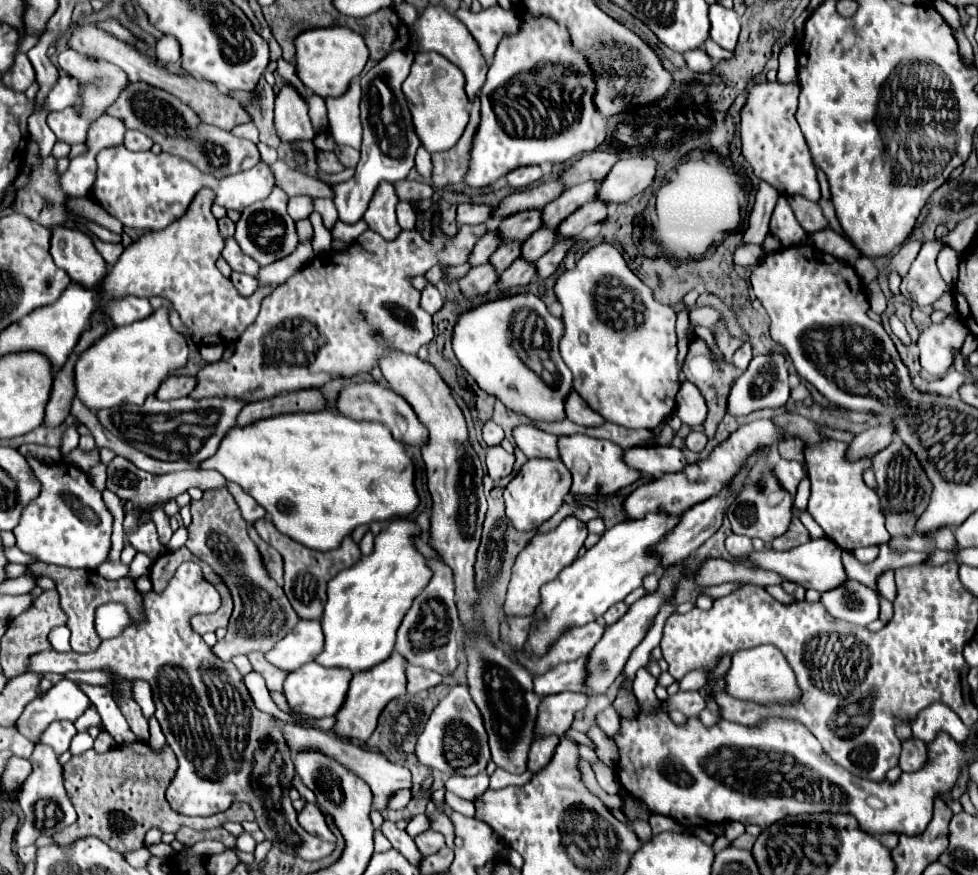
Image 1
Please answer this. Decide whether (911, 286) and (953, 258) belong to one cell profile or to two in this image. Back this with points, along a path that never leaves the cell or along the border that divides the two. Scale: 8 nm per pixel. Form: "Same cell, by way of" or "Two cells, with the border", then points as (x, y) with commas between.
Two cells, with the border (947, 246), (937, 258), (937, 268), (948, 286), (947, 292)

